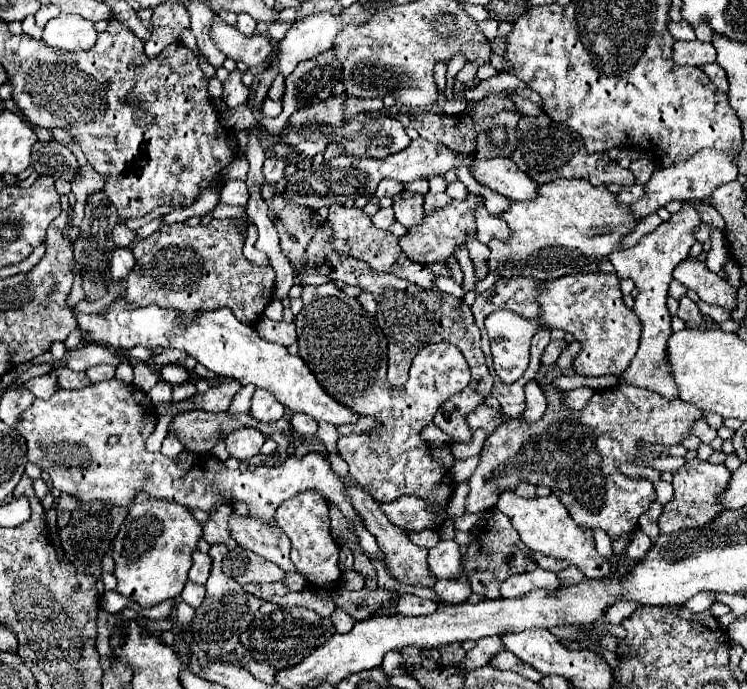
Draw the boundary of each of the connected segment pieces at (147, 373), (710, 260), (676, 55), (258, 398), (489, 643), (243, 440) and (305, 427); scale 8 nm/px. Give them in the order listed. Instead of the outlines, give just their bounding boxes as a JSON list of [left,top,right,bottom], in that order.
[[133,363,161,391],[705,227,729,271],[673,41,715,67],[249,389,285,423],[463,637,505,671],[225,427,265,461],[291,413,317,437]]

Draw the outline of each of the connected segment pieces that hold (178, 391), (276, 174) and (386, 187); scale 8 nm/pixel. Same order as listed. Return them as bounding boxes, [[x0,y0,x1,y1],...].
[[173,383,197,401],[263,157,289,183],[375,179,405,197]]

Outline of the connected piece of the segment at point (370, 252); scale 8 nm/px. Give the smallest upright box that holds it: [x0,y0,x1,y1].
[327,205,433,289]

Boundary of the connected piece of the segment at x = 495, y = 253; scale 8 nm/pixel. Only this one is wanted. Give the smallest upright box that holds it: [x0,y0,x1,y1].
[487,179,635,281]

